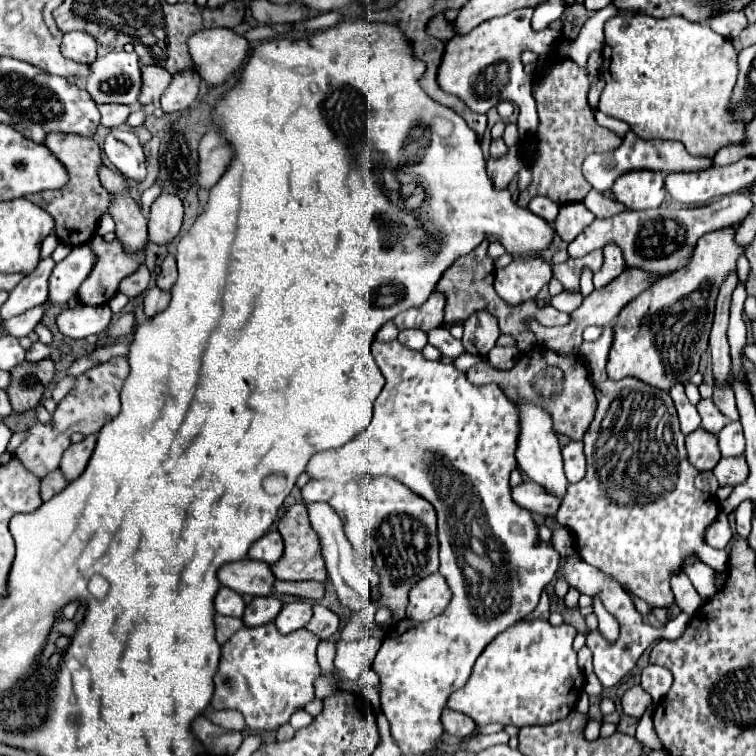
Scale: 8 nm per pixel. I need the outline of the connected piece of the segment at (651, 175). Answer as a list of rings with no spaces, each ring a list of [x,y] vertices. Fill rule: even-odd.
[[[630,171],[616,179],[612,193],[628,209],[654,209],[660,207],[666,189],[664,175],[654,171]]]

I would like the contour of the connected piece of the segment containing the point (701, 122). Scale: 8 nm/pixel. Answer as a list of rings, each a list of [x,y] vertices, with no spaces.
[[[644,13],[612,17],[606,23],[604,33],[606,45],[602,49],[604,65],[600,75],[606,81],[606,87],[600,95],[600,111],[626,121],[640,139],[676,139],[686,145],[688,153],[702,157],[714,157],[720,147],[744,139],[744,125],[736,123],[728,113],[738,75],[736,51],[728,39],[714,33],[708,25],[696,25],[684,17],[656,19]]]

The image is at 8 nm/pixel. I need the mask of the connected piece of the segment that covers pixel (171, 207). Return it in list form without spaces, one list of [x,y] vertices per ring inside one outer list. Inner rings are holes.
[[[162,193],[150,207],[148,239],[156,245],[168,245],[182,227],[182,203],[176,195]]]

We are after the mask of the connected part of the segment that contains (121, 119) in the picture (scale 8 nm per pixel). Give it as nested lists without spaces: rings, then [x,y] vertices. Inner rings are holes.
[[[102,103],[98,105],[100,115],[102,115],[102,125],[104,127],[118,127],[122,123],[126,123],[128,115],[130,115],[130,107],[128,105],[112,105],[112,103]]]

